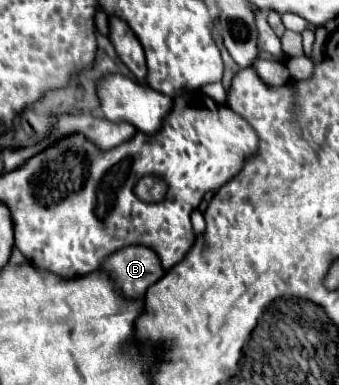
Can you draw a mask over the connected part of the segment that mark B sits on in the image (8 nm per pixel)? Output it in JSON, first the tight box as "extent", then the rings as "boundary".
{"extent":[101,246,165,298],"boundary":[[[147,246],[121,248],[119,252],[111,254],[101,268],[111,274],[111,278],[129,298],[143,296],[147,288],[165,274],[163,266],[159,264],[159,256],[155,256],[155,252]]]}

